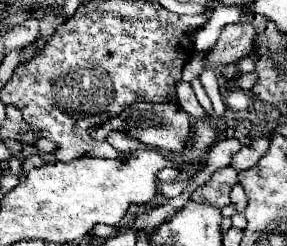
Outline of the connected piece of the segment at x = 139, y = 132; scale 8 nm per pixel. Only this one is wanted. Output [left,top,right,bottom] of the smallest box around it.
[90,103,190,151]

